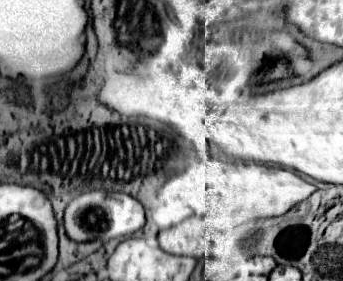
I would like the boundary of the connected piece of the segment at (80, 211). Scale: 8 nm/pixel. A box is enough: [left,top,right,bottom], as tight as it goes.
[65,191,145,243]

